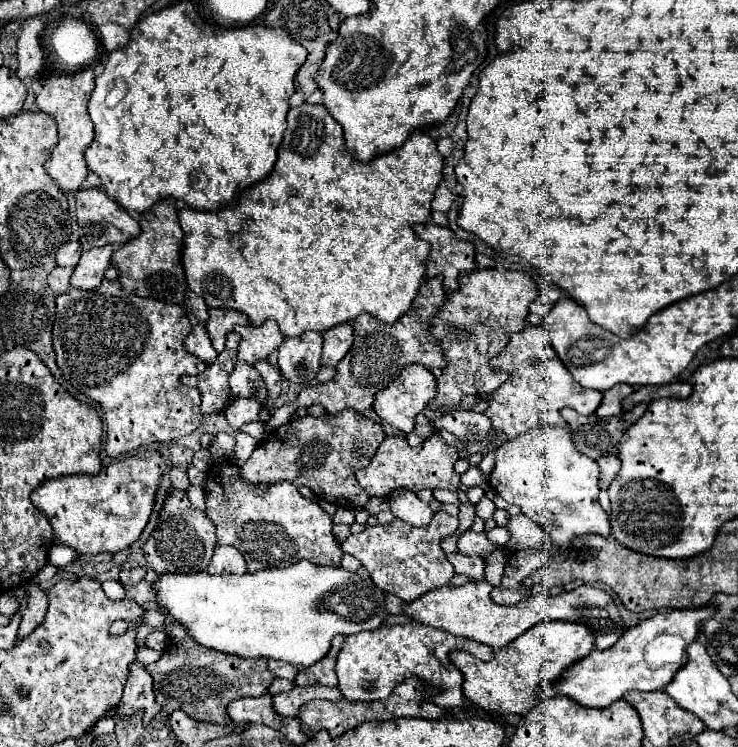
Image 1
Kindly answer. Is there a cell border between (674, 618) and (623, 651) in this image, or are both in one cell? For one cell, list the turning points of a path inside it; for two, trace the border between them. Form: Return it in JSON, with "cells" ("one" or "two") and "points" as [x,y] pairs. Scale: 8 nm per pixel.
{"cells":"one","points":[[640,641],[629,657]]}

